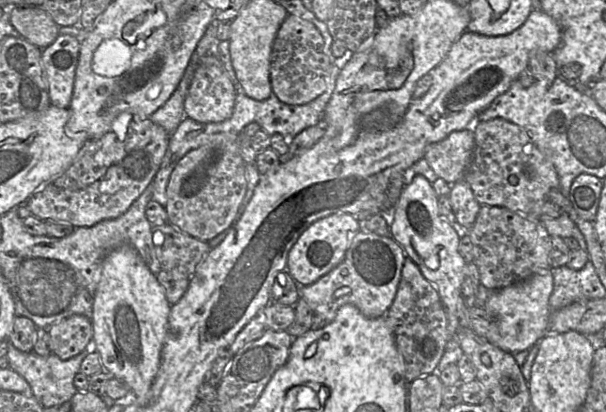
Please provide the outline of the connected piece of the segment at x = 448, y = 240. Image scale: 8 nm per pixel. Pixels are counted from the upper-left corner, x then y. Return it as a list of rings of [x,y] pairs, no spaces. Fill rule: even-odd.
[[[416,175],[401,192],[395,206],[390,235],[438,291],[445,309],[449,334],[455,335],[459,326],[458,303],[463,301],[461,287],[466,261],[459,252],[460,237],[453,226],[440,215],[437,199],[432,184],[425,177]]]

